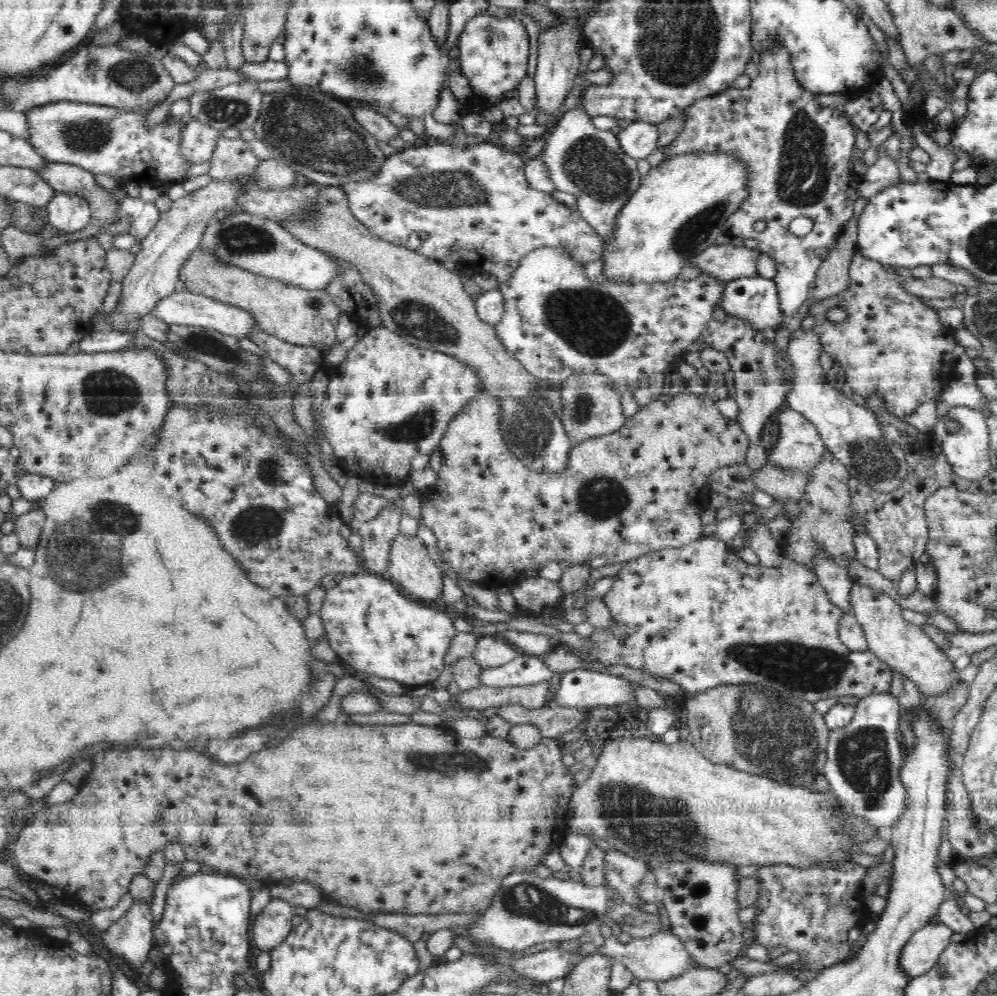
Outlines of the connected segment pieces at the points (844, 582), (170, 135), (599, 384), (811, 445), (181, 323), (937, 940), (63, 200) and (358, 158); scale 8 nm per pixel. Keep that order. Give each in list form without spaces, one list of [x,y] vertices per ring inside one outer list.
[[[820,558],[814,574],[820,581],[822,588],[827,592],[828,600],[841,608],[844,613],[850,613],[850,590],[854,579],[844,568],[837,566],[830,558]]]
[[[69,100],[50,102],[24,115],[30,127],[28,142],[49,162],[74,164],[95,175],[108,175],[119,180],[121,186],[135,184],[160,189],[186,180],[184,174],[191,162],[184,160],[180,150],[186,118],[177,120],[169,114],[160,124],[147,126],[145,112]]]
[[[578,373],[568,377],[561,385],[562,412],[561,422],[573,443],[606,435],[619,430],[626,422],[621,406],[621,391],[617,391],[613,381],[600,373]]]
[[[787,407],[777,414],[776,420],[780,425],[780,434],[778,443],[772,447],[774,450],[769,454],[768,465],[792,469],[792,471],[802,471],[810,476],[811,470],[818,465],[822,453],[825,451],[825,445],[818,430],[802,414]]]
[[[181,288],[166,299],[162,299],[150,313],[167,324],[177,324],[178,327],[209,328],[209,330],[221,332],[222,335],[240,339],[248,337],[250,330],[256,330],[257,326],[252,313],[204,295],[192,294]]]
[[[929,923],[920,928],[900,953],[898,962],[901,970],[913,979],[934,968],[946,946],[951,944],[953,933],[942,923]]]
[[[56,192],[54,198],[46,204],[45,215],[54,228],[65,232],[70,238],[91,221],[91,208],[85,198]]]
[[[317,87],[289,89],[271,94],[264,94],[259,119],[254,123],[255,138],[267,145],[271,158],[293,166],[302,173],[308,182],[320,186],[343,186],[350,181],[362,181],[372,177],[387,157],[378,147],[378,139],[370,135],[356,122],[350,109],[350,102],[338,100]]]

